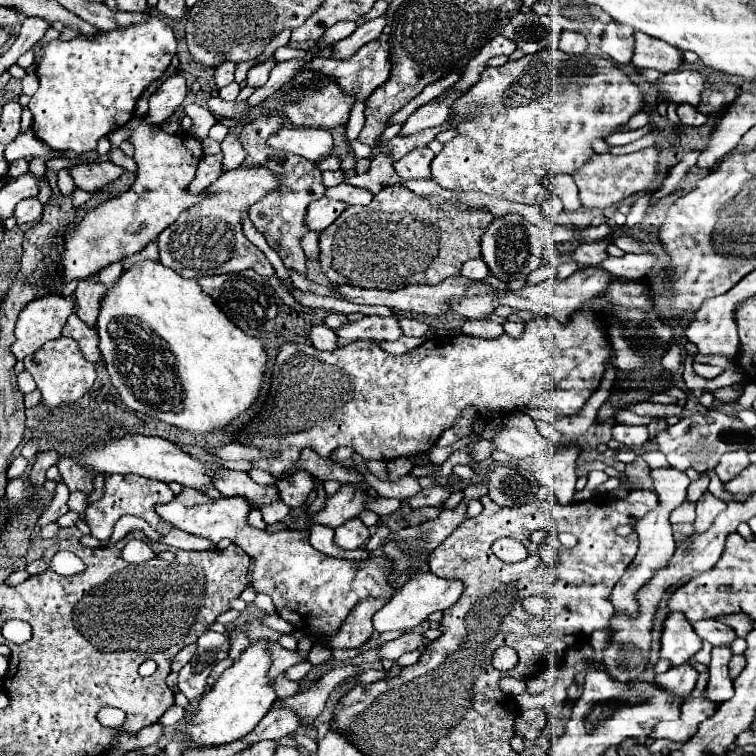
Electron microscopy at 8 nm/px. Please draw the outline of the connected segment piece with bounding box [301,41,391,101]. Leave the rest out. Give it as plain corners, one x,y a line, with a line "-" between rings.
371,41
371,43
363,45
349,59
343,61
342,67
340,67
340,61
338,60
316,58
301,69
301,71
305,70
311,70
335,79
335,83
341,87
341,91
345,91
347,95
353,95
353,99
357,99
357,101
365,101
379,85
383,85
389,79
389,71
391,71
389,45
387,43
379,43
379,41

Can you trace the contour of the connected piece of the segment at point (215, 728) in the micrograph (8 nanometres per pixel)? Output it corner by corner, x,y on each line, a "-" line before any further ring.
265,639
251,643
249,649
241,655
241,659
235,661
199,699
197,711
191,715
183,729
189,741
193,741
197,747
217,747
233,743
251,733
263,719
263,715
271,709
271,703
277,699
267,677
269,665
271,659
267,653

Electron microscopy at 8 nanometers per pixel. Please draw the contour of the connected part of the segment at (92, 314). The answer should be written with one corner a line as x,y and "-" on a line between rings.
95,275
89,279
81,279
75,289
75,301
77,301
77,315
81,321
85,321
89,327
95,327
97,323
97,311
101,303
101,295
105,295
107,287
103,283
95,281

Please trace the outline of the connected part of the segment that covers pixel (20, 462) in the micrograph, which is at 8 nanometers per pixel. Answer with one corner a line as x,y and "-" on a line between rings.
19,456
15,458
7,470
7,478
13,479
20,477
26,471
27,465
28,462
24,457

